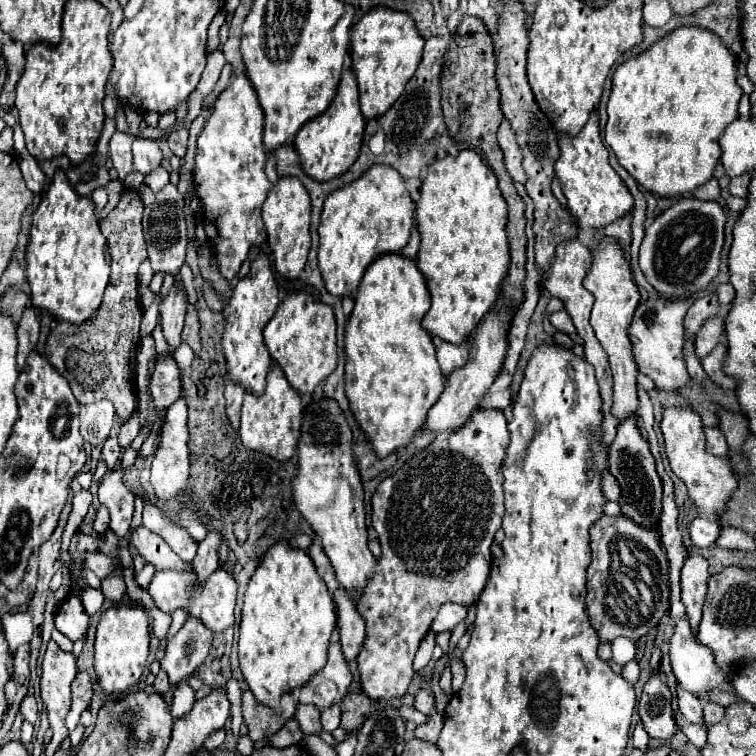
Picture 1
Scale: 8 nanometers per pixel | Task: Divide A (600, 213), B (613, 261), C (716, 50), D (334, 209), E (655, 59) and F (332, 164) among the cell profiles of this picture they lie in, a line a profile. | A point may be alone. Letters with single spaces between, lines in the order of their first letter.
A
B
C E
D
F

